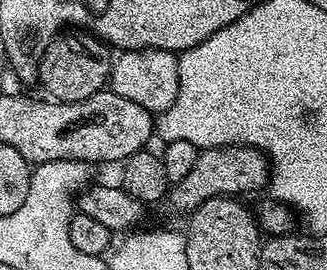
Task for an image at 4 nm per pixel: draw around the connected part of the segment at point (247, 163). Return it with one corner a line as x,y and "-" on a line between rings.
221,146
211,150
203,150
196,156
196,164
180,180
171,185
168,203
174,210
189,212
194,210
204,200
223,196
246,196
253,190
267,189
270,180
270,163
266,155
251,146

